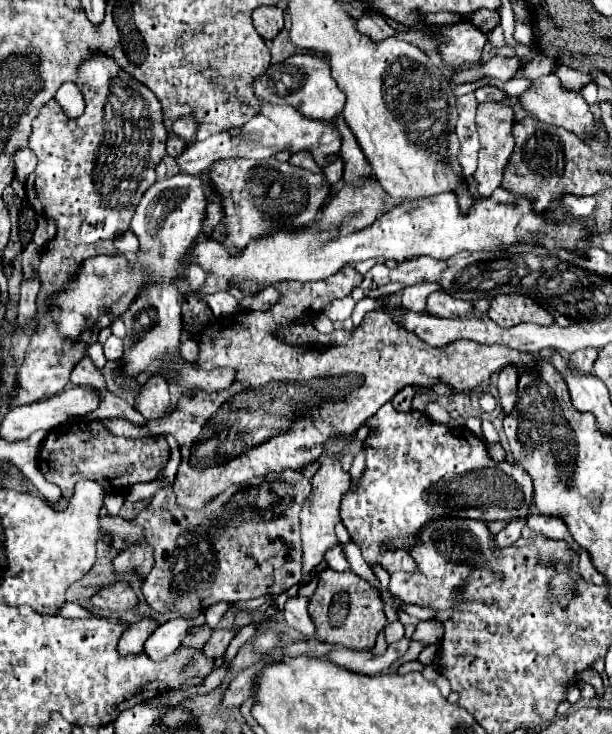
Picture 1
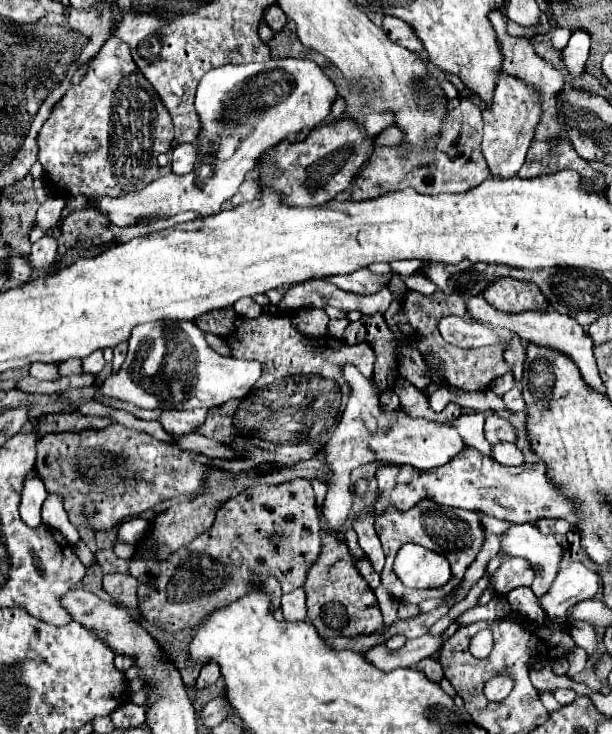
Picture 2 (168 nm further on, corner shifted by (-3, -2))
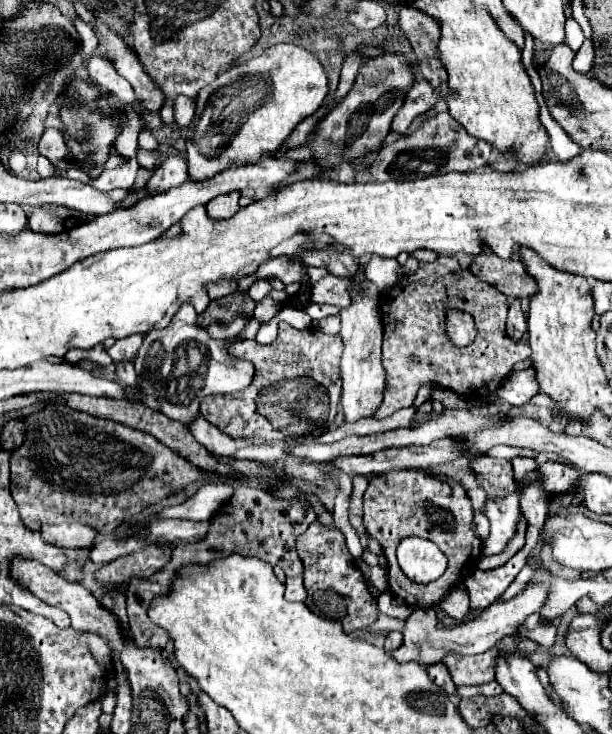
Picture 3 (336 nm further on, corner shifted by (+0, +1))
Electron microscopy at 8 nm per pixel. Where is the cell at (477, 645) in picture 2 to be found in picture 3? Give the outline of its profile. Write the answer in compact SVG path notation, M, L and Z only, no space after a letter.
M530 583L514 599L510 599L506 603L496 601L486 611L482 611L478 617L474 617L470 621L460 621L454 627L446 627L436 617L436 611L432 607L414 609L410 613L410 617L406 619L406 625L404 625L404 631L402 631L404 633L404 643L402 643L400 649L392 651L392 659L396 659L398 663L416 661L420 665L432 665L432 663L442 661L442 657L448 651L456 651L456 653L462 653L462 655L484 653L490 647L494 647L502 637L514 635L532 613L538 613L540 607L544 607L546 599L548 599L548 583Z

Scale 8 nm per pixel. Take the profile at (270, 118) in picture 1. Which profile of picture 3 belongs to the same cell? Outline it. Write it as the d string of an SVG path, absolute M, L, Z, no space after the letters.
M182 151L180 155L168 155L158 165L158 169L154 171L154 175L150 177L150 183L146 187L154 195L154 193L166 191L170 187L178 187L186 179L188 179L188 175L186 175L186 153Z

